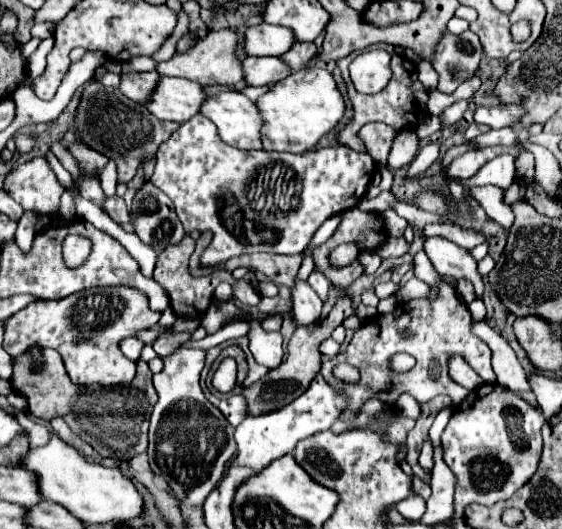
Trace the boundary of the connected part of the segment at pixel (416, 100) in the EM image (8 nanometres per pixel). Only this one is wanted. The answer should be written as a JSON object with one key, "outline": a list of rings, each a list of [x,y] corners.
{"outline":[[[373,44],[373,46],[369,46],[369,50],[371,50],[371,48],[383,48],[383,50],[387,50],[387,52],[391,54],[391,70],[393,70],[391,82],[387,84],[385,90],[381,90],[381,92],[377,92],[377,94],[371,94],[371,96],[359,94],[359,92],[353,88],[351,80],[349,80],[349,64],[351,64],[353,58],[357,56],[357,52],[351,52],[349,56],[345,56],[345,58],[341,58],[341,60],[337,62],[337,66],[341,68],[341,76],[343,76],[343,80],[345,80],[345,86],[347,86],[349,102],[351,102],[351,106],[353,106],[353,118],[351,118],[351,122],[349,122],[345,128],[339,130],[339,134],[337,134],[337,144],[347,146],[347,148],[351,148],[351,150],[355,150],[355,152],[367,152],[365,142],[357,136],[359,128],[361,128],[363,124],[367,124],[367,122],[385,122],[387,126],[391,126],[391,128],[395,128],[395,130],[399,132],[399,130],[403,130],[403,128],[417,128],[417,126],[421,126],[421,124],[427,120],[427,116],[429,116],[429,112],[427,112],[427,90],[421,86],[421,82],[419,82],[419,78],[417,78],[417,74],[415,74],[415,64],[411,64],[405,56],[395,54],[395,46],[391,46],[391,44]]]}

